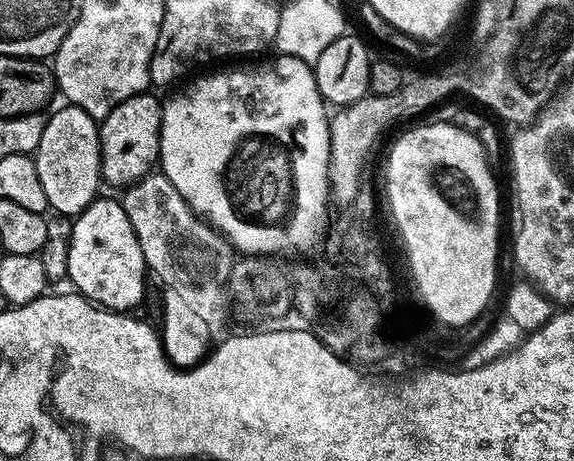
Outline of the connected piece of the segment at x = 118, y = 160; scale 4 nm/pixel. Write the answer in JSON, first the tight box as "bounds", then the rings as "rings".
{"bounds":[100,93,162,189],"rings":[[[153,93],[127,97],[105,119],[100,120],[101,149],[103,152],[103,179],[118,189],[139,182],[158,166],[161,157],[161,108],[162,100]]]}

